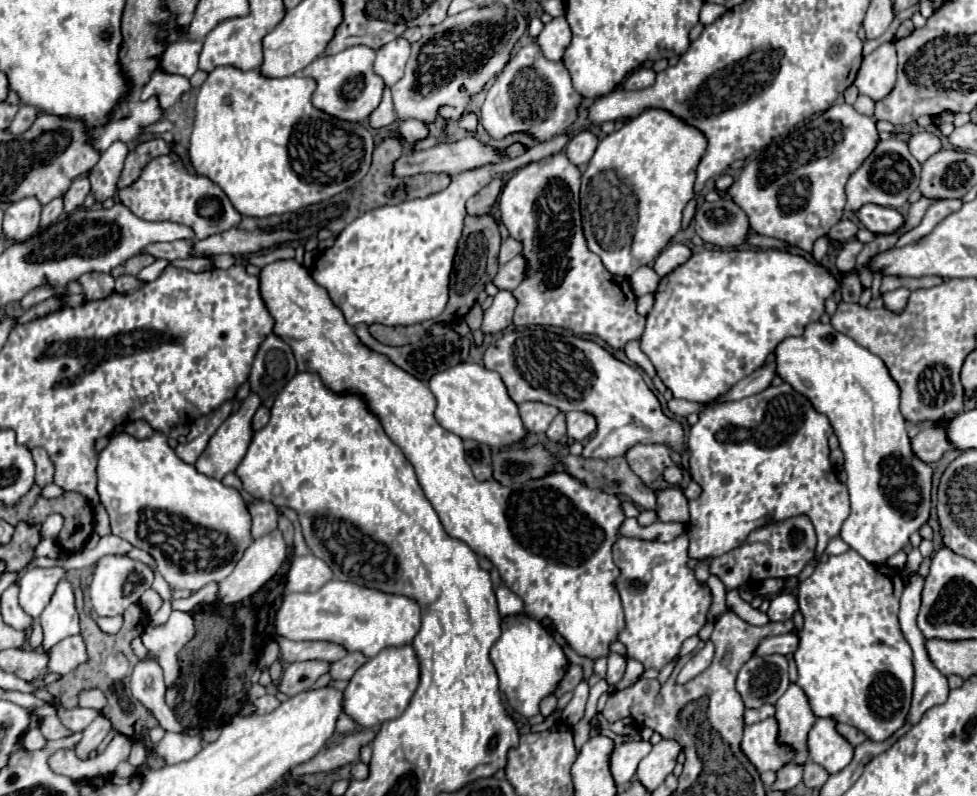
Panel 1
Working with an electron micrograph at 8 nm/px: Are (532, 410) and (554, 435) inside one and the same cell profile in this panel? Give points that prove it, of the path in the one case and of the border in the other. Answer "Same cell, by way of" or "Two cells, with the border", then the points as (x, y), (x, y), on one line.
Two cells, with the border (545, 434), (545, 432), (548, 430), (548, 427), (550, 426), (550, 423), (552, 423), (554, 417), (556, 417), (556, 415), (558, 415), (559, 412)

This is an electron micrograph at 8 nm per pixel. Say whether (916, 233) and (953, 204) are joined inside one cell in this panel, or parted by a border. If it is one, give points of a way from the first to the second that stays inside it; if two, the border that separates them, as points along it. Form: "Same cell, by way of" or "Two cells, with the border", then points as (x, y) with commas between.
Same cell, by way of (921, 229), (934, 208)

